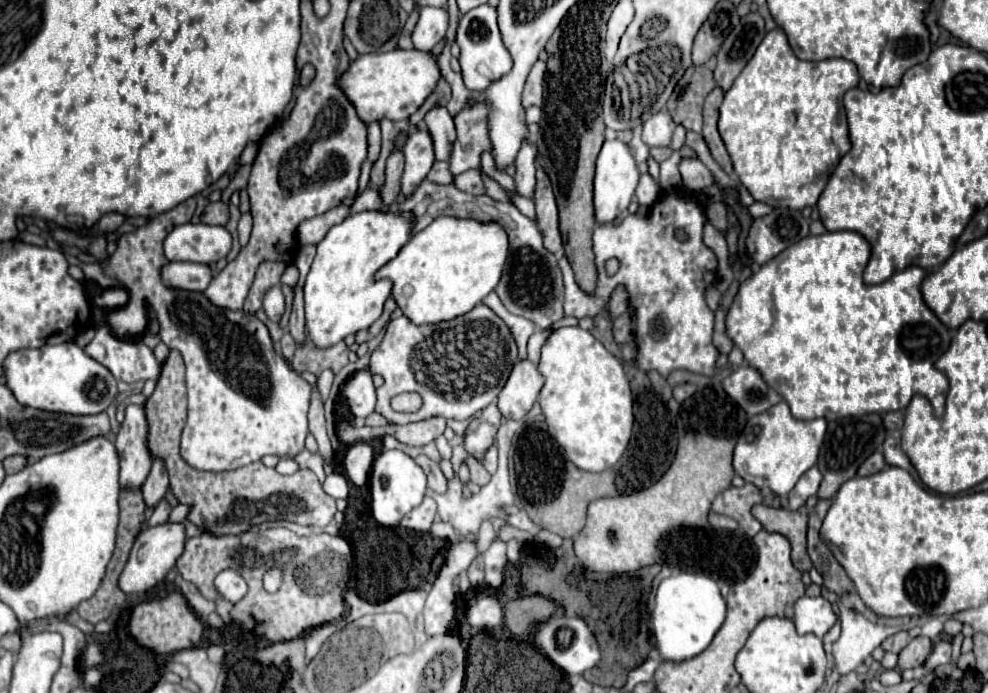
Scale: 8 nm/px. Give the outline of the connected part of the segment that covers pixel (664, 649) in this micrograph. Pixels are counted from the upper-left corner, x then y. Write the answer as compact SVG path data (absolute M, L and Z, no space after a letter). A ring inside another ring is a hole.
M680 572L660 582L656 590L656 600L652 608L652 634L656 640L656 650L666 662L684 662L700 652L704 652L726 618L726 602L720 594L718 584L704 576L692 572Z

